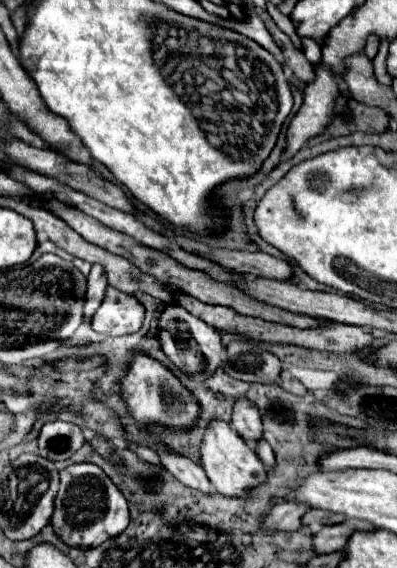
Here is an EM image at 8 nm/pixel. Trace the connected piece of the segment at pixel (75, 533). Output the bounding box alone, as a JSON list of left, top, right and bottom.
[51,464,127,548]

